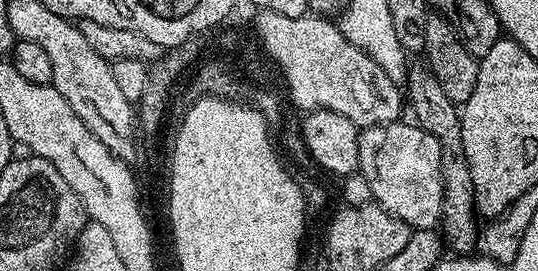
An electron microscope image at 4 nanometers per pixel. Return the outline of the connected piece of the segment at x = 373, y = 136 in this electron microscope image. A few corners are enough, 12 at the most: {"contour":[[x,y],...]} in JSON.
{"contour":[[417,123],[363,127],[373,203],[437,229],[440,146]]}

